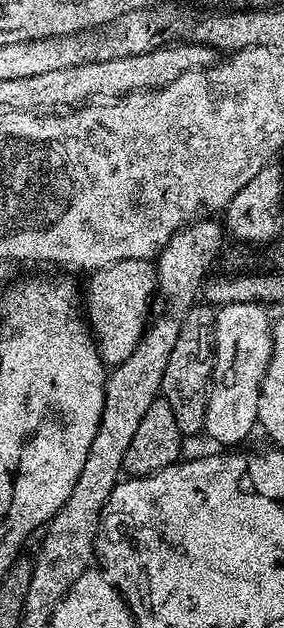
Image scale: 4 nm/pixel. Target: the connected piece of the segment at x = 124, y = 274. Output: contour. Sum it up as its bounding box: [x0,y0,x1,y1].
[82,258,156,368]

